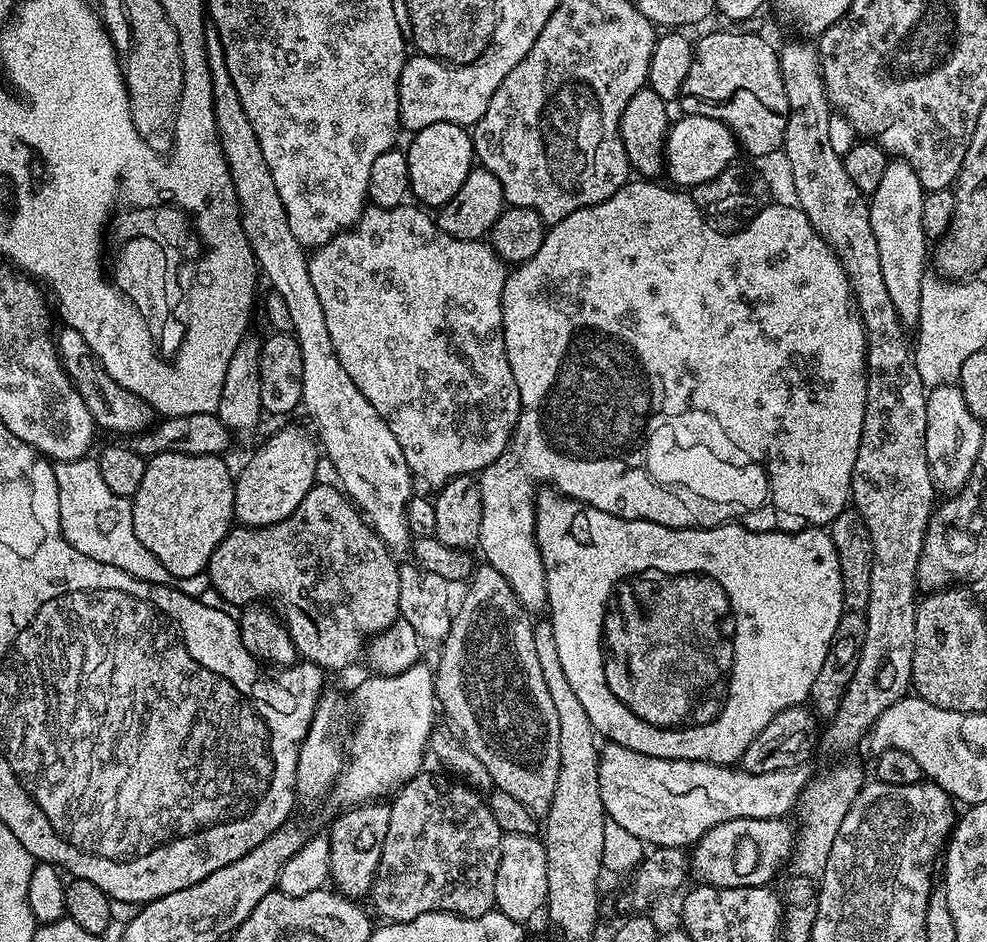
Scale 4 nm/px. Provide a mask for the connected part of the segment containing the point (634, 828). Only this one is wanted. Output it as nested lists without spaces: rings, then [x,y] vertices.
[[[605,743],[600,748],[598,762],[598,794],[602,794],[602,806],[610,820],[618,822],[629,834],[634,834],[646,846],[652,848],[682,848],[695,845],[702,834],[722,822],[734,818],[758,818],[778,820],[787,817],[788,811],[797,807],[810,779],[807,767],[770,770],[770,774],[750,774],[736,766],[698,762],[697,760],[671,760],[654,758],[630,750],[621,744]]]

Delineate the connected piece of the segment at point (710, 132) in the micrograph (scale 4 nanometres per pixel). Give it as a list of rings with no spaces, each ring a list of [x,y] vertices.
[[[705,116],[679,117],[681,120],[668,129],[668,138],[664,142],[664,166],[666,176],[673,185],[684,190],[691,190],[702,182],[710,182],[722,170],[733,167],[732,160],[738,153],[738,141],[735,133],[721,120]]]

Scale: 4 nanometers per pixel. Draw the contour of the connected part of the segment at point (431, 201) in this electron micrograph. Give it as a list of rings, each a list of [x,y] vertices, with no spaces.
[[[434,122],[411,137],[406,155],[410,166],[410,192],[421,205],[432,210],[443,208],[466,182],[474,167],[474,153],[469,129],[454,122]]]

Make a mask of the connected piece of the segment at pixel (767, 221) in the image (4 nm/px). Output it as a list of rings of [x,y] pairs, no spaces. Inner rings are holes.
[[[648,178],[633,179],[623,184],[610,198],[594,206],[574,210],[574,214],[566,214],[566,218],[545,231],[542,246],[538,246],[538,254],[534,254],[534,258],[530,258],[525,264],[515,265],[504,283],[502,318],[506,358],[510,362],[514,382],[518,382],[521,401],[536,400],[536,412],[528,407],[521,411],[508,449],[493,464],[478,473],[482,494],[482,526],[478,552],[484,555],[486,563],[494,566],[498,574],[502,574],[502,578],[506,578],[506,582],[510,582],[510,590],[514,590],[518,602],[522,602],[524,609],[533,618],[543,617],[548,612],[546,570],[542,566],[542,554],[536,545],[534,489],[537,486],[551,486],[571,500],[580,500],[598,510],[606,510],[606,514],[614,514],[627,520],[658,522],[667,528],[683,528],[683,523],[687,520],[672,497],[663,497],[663,492],[646,484],[643,473],[626,470],[624,464],[610,458],[606,460],[606,456],[602,454],[602,438],[612,438],[612,410],[616,410],[618,400],[624,402],[626,398],[638,396],[640,386],[650,386],[650,392],[654,396],[652,400],[664,402],[666,408],[683,407],[688,400],[688,404],[704,404],[704,408],[732,408],[732,412],[744,412],[744,420],[760,420],[760,436],[764,436],[764,440],[760,440],[760,456],[769,459],[773,479],[769,488],[772,509],[759,513],[761,529],[794,533],[809,526],[828,526],[850,504],[852,471],[858,458],[858,442],[862,438],[862,422],[866,414],[868,367],[864,324],[856,311],[852,286],[848,283],[848,275],[842,270],[840,259],[832,253],[832,247],[818,235],[814,226],[810,226],[806,214],[799,206],[791,203],[769,203],[761,208],[760,213],[746,227],[738,232],[727,233],[709,223],[687,191],[677,190],[667,183],[656,183],[660,182],[653,182]]]

